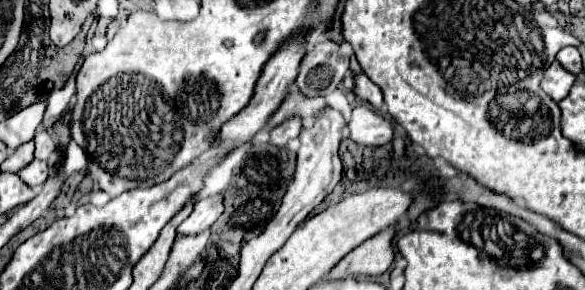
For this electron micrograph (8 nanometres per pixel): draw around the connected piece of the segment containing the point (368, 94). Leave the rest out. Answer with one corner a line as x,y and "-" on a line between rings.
365,73
353,75
353,81
355,81
355,95
365,99
365,101
369,101
375,109
383,107
381,89
377,85
373,85

